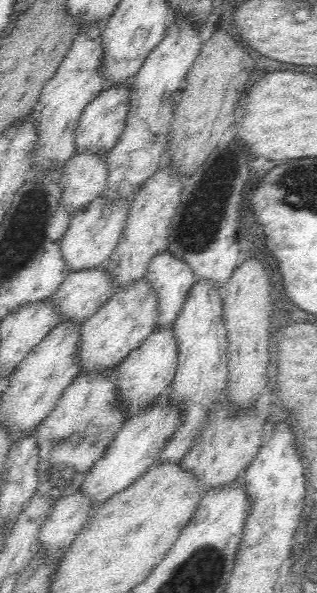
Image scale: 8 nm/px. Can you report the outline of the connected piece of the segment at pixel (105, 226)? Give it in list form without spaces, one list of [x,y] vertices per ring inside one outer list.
[[[107,196],[96,197],[84,209],[70,219],[67,231],[60,241],[60,250],[69,272],[81,271],[91,268],[103,268],[109,261],[110,254],[115,249],[121,231],[125,227],[129,203],[123,200],[114,204],[107,202]]]

